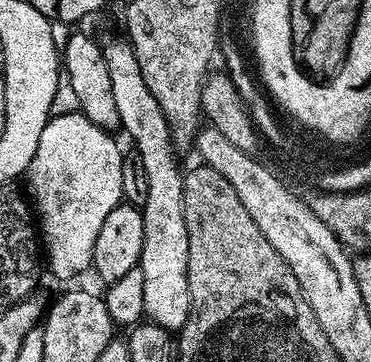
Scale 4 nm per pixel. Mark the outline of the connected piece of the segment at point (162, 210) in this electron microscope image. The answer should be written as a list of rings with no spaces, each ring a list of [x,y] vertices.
[[[127,37],[112,38],[109,42],[103,43],[104,55],[106,56],[106,68],[110,68],[110,85],[114,91],[114,101],[118,107],[118,120],[120,121],[120,130],[128,133],[132,137],[134,152],[138,156],[142,156],[142,164],[146,167],[146,184],[148,191],[146,192],[146,204],[142,207],[144,212],[144,243],[142,244],[142,252],[140,253],[140,265],[138,269],[142,272],[142,304],[144,305],[144,313],[147,321],[158,324],[162,328],[173,332],[179,332],[186,324],[188,313],[190,312],[190,292],[188,291],[188,233],[186,232],[186,220],[184,219],[184,174],[180,166],[176,163],[178,151],[172,145],[172,137],[170,136],[170,128],[166,124],[166,116],[162,116],[162,110],[158,108],[158,102],[154,100],[154,96],[150,93],[150,88],[146,88],[146,80],[142,80],[142,68],[138,68],[138,56],[134,56],[134,48]]]

